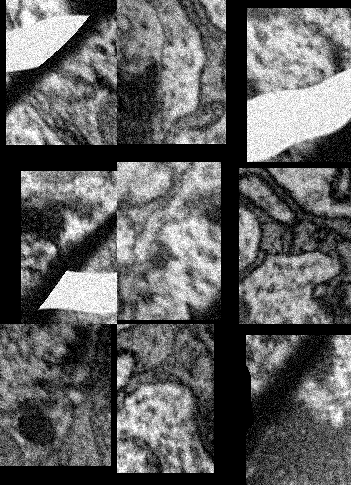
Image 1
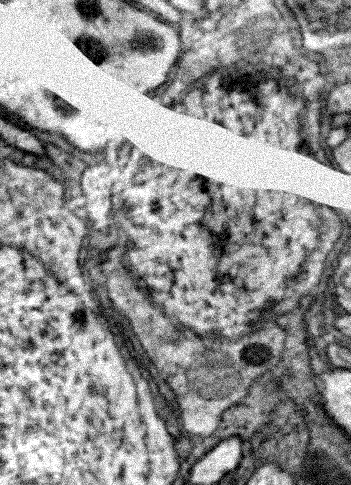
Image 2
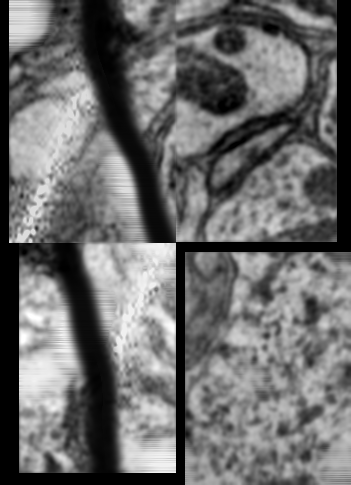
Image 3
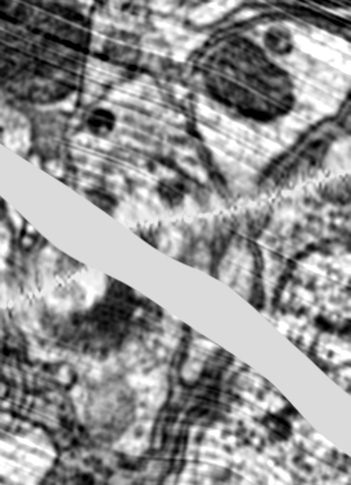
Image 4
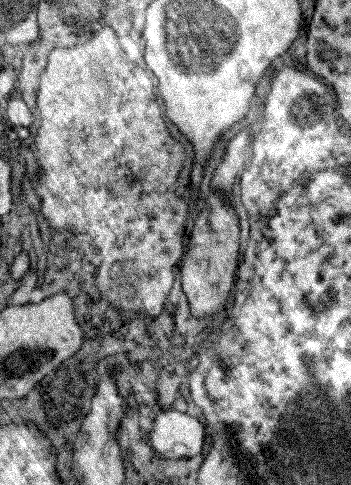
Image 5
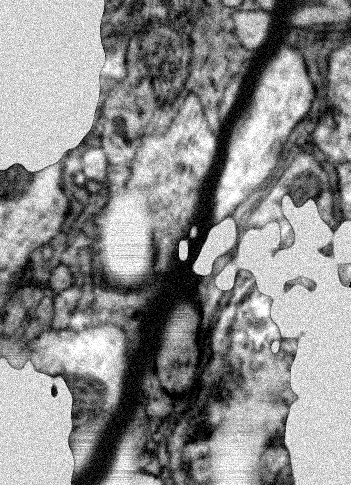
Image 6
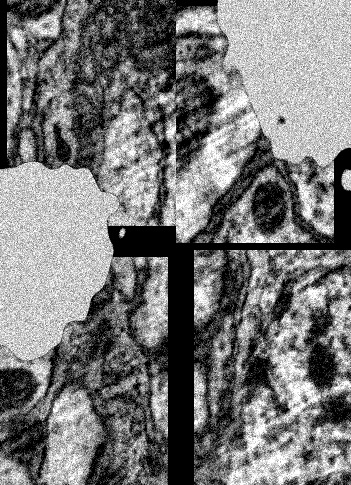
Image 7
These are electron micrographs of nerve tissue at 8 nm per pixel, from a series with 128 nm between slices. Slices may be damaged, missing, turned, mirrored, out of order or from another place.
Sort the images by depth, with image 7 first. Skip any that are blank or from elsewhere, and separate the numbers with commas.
7, 6, 5, 4, 3, 2, 1

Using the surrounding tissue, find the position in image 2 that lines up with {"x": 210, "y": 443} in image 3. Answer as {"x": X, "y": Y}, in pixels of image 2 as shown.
{"x": 112, "y": 452}

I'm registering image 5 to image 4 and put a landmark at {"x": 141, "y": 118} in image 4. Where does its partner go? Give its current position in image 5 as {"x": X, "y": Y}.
{"x": 94, "y": 55}

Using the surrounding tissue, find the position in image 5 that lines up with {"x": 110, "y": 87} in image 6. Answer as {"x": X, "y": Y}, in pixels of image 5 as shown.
{"x": 27, "y": 47}

